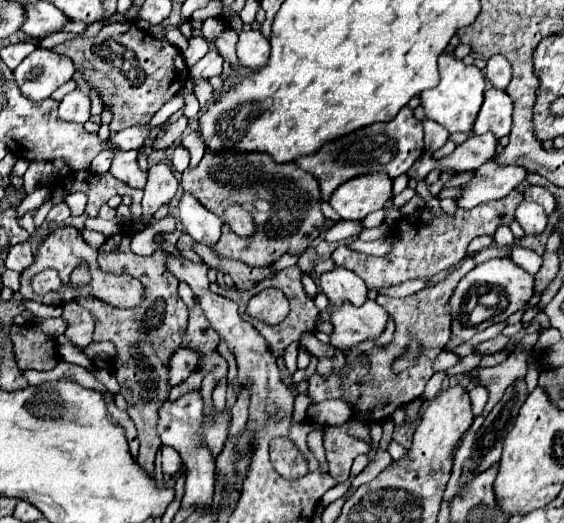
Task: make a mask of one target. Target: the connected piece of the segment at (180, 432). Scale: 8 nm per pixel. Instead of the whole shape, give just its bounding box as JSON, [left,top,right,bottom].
[158,391,214,507]

